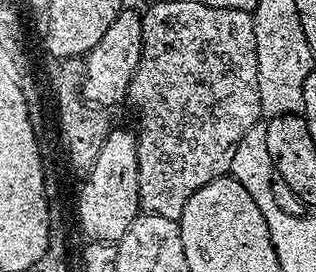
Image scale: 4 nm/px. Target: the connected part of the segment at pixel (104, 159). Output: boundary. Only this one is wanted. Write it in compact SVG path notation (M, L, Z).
M113 127L108 133L106 142L102 142L102 150L98 150L98 158L94 158L94 166L83 177L84 185L80 188L80 201L74 210L74 220L80 223L82 231L88 235L89 241L101 240L107 244L116 244L130 230L141 211L140 195L138 194L138 168L136 162L136 137L131 131Z

